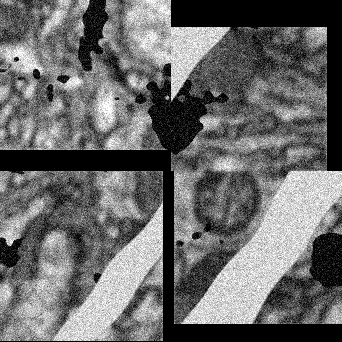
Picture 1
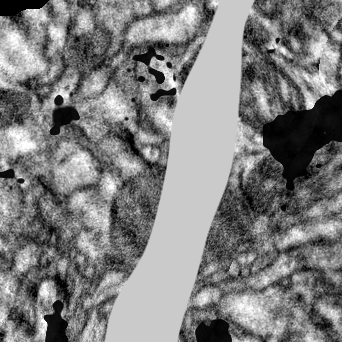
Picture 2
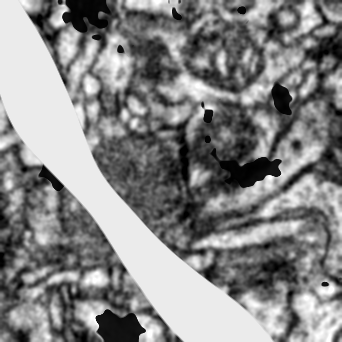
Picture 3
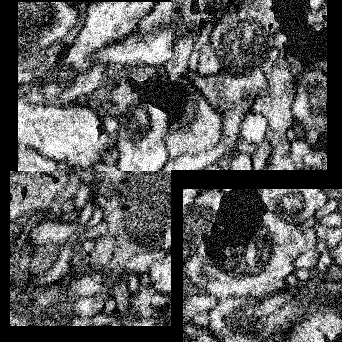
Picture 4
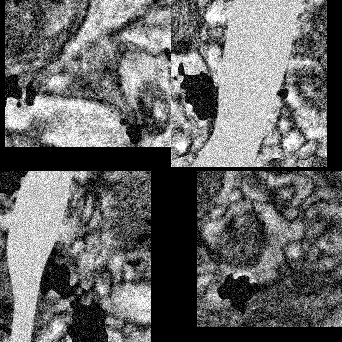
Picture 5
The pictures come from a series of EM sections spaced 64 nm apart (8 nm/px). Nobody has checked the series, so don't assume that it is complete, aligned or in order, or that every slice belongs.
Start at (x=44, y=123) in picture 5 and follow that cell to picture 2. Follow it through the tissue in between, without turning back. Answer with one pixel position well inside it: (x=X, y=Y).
(x=261, y=312)

